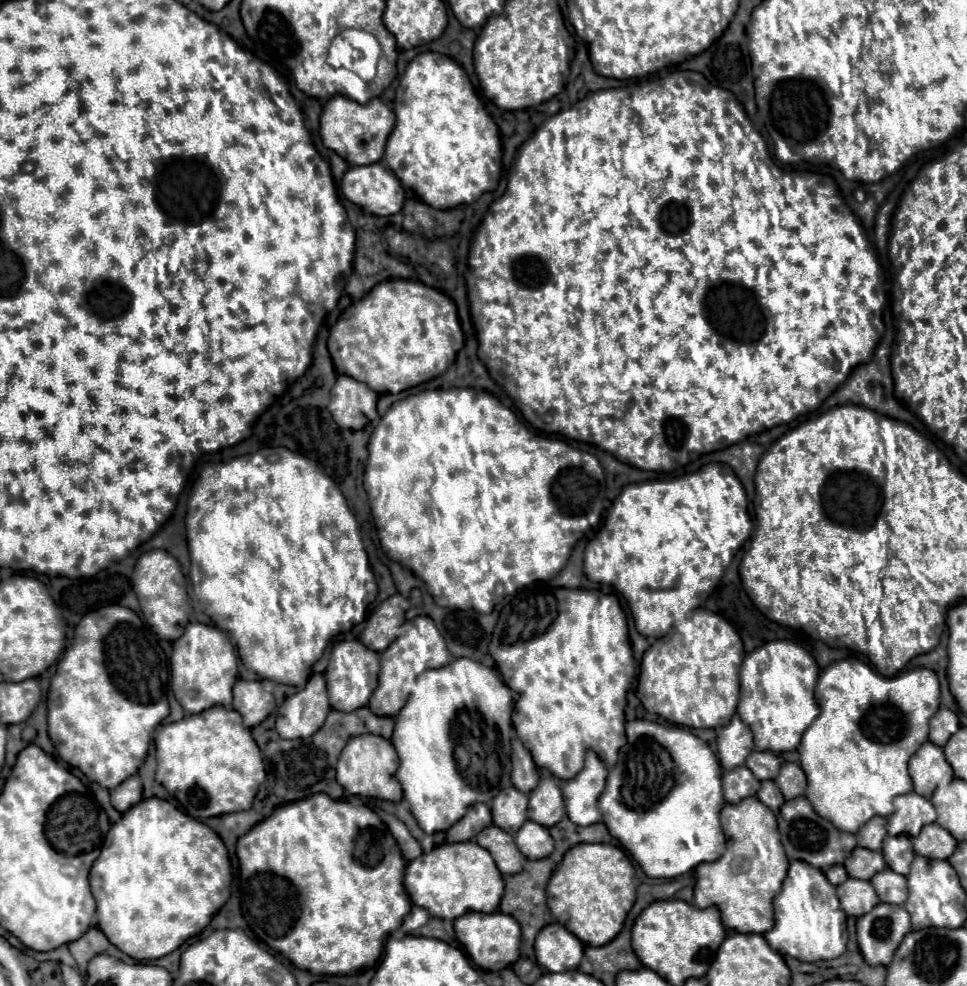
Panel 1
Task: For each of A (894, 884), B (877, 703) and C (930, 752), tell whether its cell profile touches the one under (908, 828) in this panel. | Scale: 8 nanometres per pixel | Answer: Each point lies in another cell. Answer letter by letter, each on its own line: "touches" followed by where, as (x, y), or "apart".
A: apart
B: touches (894, 804)
C: touches (922, 795)

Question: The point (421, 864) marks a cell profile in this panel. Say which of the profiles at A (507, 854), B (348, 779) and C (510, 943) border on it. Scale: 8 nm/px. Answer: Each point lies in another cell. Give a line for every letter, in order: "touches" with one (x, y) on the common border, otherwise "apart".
A: touches (492, 857)
B: apart
C: touches (474, 911)

